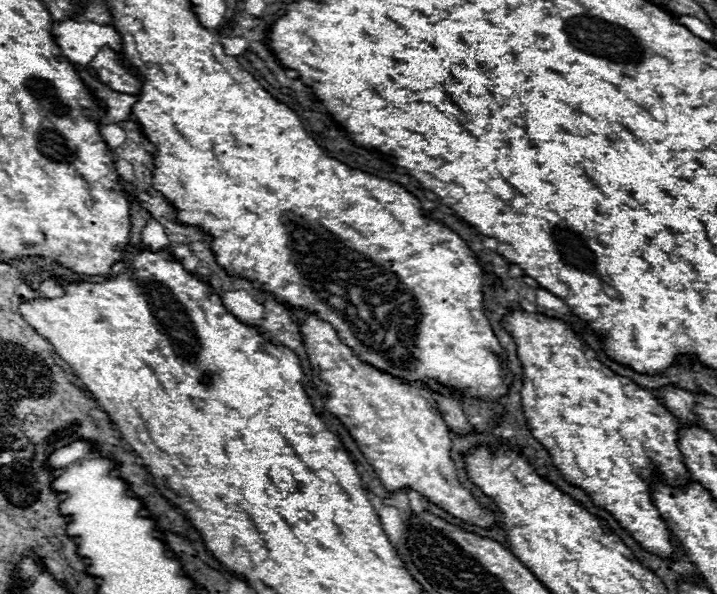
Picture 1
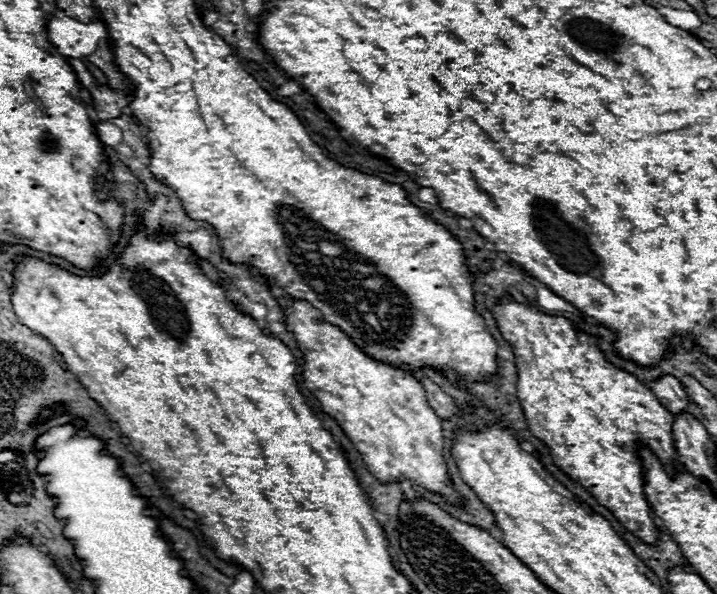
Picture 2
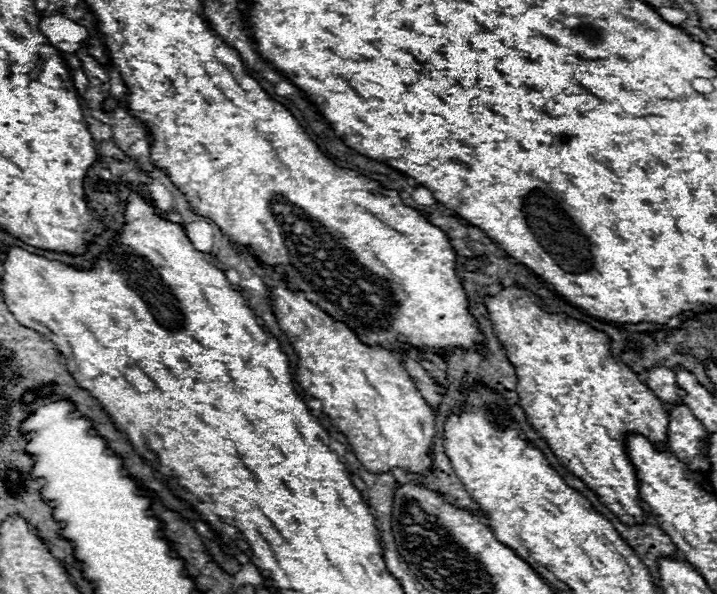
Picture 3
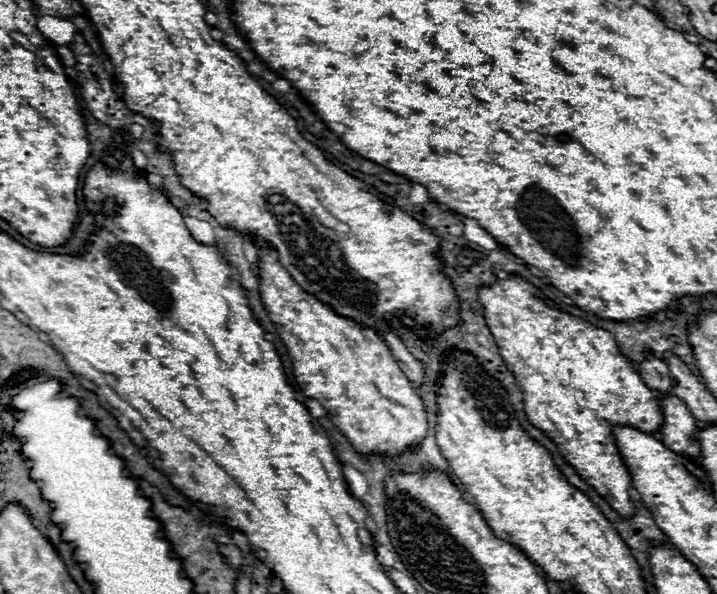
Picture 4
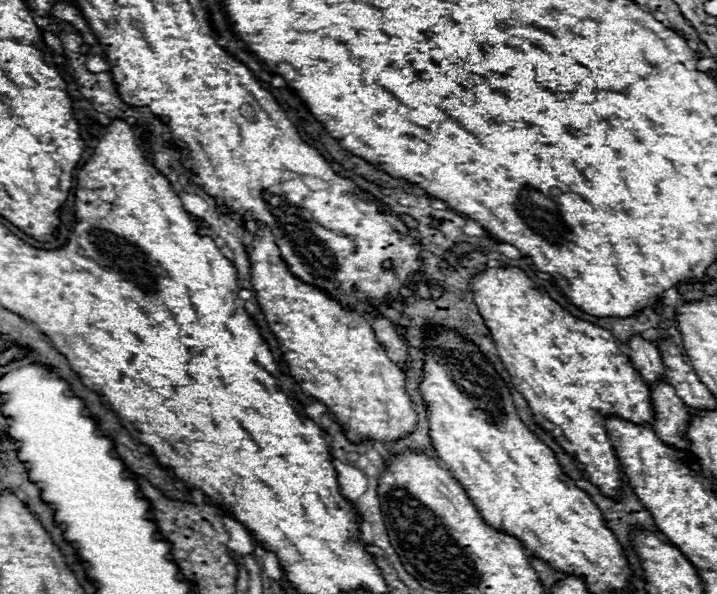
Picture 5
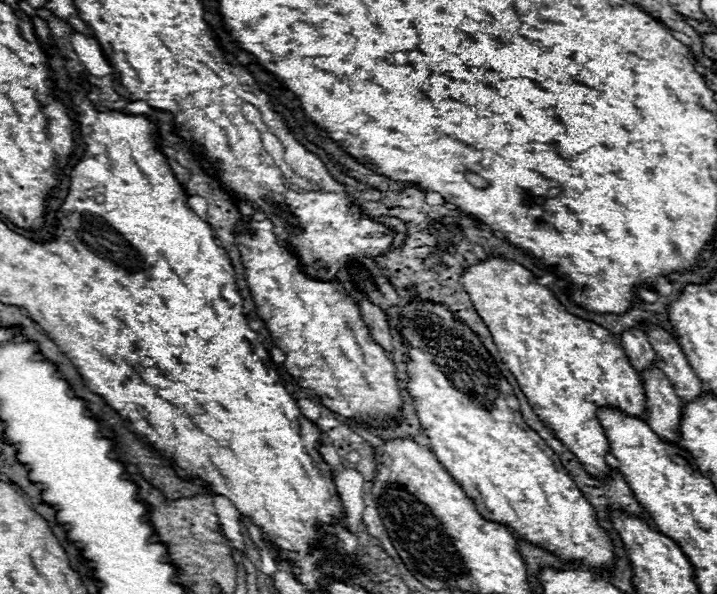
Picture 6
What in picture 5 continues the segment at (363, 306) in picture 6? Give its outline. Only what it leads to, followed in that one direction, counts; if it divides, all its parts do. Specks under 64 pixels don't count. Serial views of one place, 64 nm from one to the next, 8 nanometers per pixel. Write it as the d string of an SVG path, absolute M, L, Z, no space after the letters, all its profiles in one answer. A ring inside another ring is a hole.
M376 314L374 320L372 320L372 330L376 332L376 336L378 336L380 344L384 346L384 350L388 352L388 356L398 366L402 366L404 360L406 360L406 356L408 356L408 352L406 352L406 346L402 344L402 340L400 340L400 336L396 334L392 322L386 320L382 314Z

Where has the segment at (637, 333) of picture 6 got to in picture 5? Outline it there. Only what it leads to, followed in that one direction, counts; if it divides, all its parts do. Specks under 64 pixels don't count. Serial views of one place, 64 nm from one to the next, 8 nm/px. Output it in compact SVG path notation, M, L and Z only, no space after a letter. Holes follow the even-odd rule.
M634 334L628 340L628 348L630 348L630 362L636 366L636 370L642 374L642 378L646 378L648 384L652 384L654 380L662 380L664 376L664 364L660 360L660 352L658 348L644 340L640 334Z

